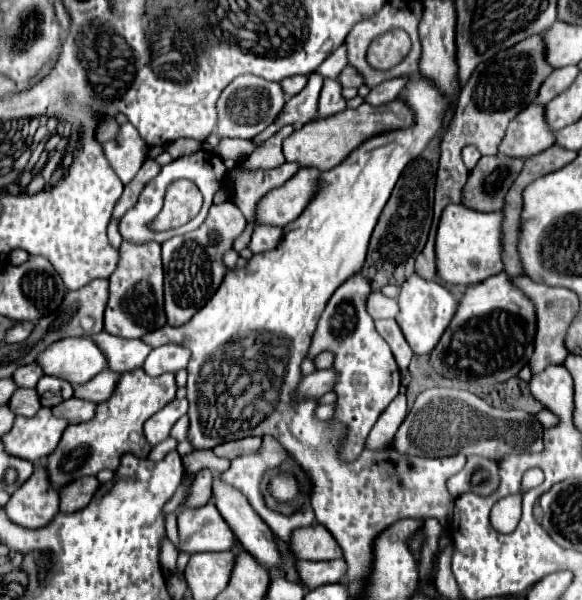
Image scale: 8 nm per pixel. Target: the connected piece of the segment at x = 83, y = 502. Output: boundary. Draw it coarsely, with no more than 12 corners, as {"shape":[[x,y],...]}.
{"shape":[[95,476],[61,488],[61,512],[77,512],[99,488]]}

